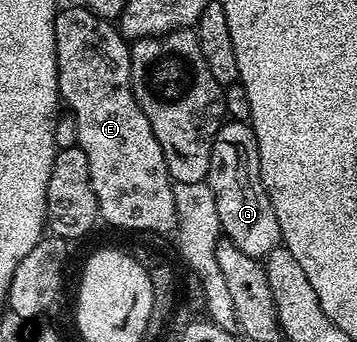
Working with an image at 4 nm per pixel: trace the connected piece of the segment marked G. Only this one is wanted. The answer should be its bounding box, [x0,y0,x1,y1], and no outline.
[206,119,281,258]

